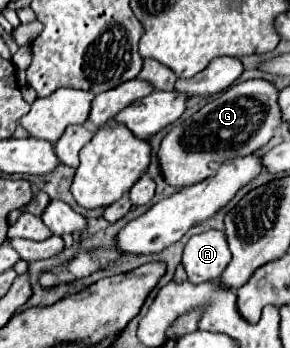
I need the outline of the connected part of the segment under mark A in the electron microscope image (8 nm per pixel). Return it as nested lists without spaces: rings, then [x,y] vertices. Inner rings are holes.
[[[206,230],[188,240],[182,256],[182,264],[186,268],[188,280],[194,284],[218,278],[230,262],[228,242],[224,240],[224,232]]]

